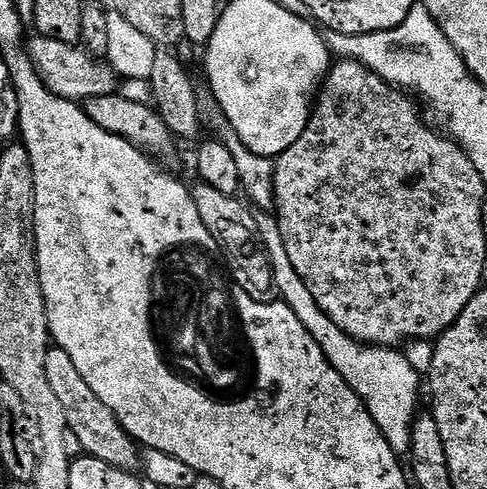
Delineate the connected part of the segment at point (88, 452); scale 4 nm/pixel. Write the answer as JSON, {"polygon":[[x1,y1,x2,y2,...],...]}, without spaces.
{"polygon":[[51,347,45,359,44,372,48,374,48,384,52,386,52,391,64,406,67,430,76,435,82,453,88,457,104,459,104,463,112,463,112,467,117,469,137,470,137,465,138,468,140,465,139,446,134,438,124,431,116,415,112,415,112,411,108,411,108,407,104,407,104,403,100,403,100,399,92,395,92,387,88,387,88,383,80,379,80,371,76,371,72,359,68,359,68,351]]}

